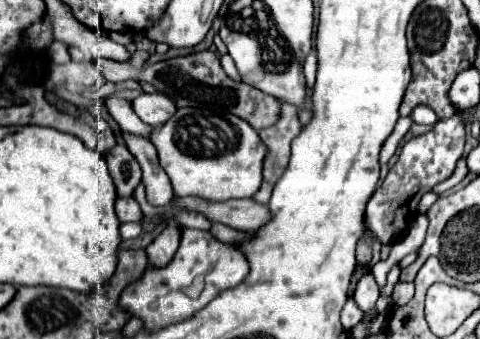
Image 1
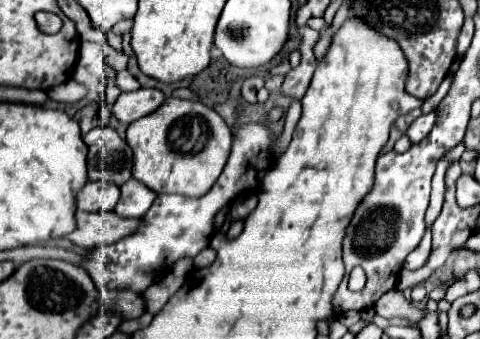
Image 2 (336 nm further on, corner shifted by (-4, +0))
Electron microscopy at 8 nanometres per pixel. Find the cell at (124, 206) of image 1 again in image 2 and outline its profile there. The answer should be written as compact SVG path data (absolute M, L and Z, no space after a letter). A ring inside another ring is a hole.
M90 181L80 197L76 199L76 205L80 211L112 211L120 201L120 189L116 185L108 185L102 181Z

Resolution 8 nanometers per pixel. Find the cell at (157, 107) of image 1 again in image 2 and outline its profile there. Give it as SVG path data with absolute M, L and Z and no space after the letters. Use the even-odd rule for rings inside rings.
M138 89L132 93L122 93L112 105L112 113L122 123L132 123L140 117L154 113L164 101L164 93L160 89Z

